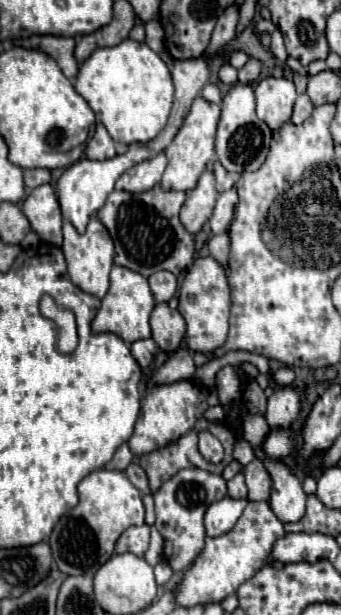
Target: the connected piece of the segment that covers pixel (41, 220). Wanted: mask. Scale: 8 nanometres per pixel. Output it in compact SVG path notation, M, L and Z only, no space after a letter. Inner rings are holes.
M39 185L23 201L23 215L31 223L31 231L39 235L41 241L61 245L61 211L55 199L55 189L51 185Z

